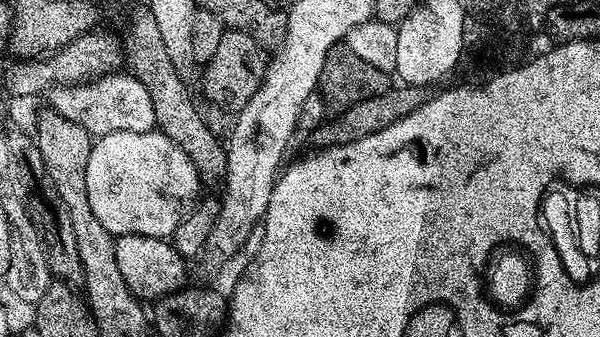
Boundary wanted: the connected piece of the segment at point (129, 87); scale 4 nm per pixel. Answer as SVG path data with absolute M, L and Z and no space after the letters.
M107 74L81 84L60 84L50 89L49 107L64 118L76 122L81 128L97 138L117 132L153 132L154 111L148 90L135 76L129 74Z

